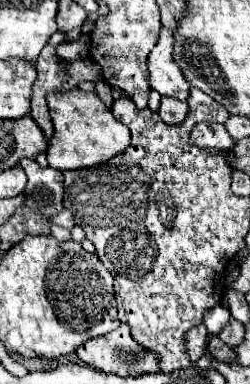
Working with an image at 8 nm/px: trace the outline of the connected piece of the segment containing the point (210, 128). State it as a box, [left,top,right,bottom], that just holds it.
[190,122,234,150]

